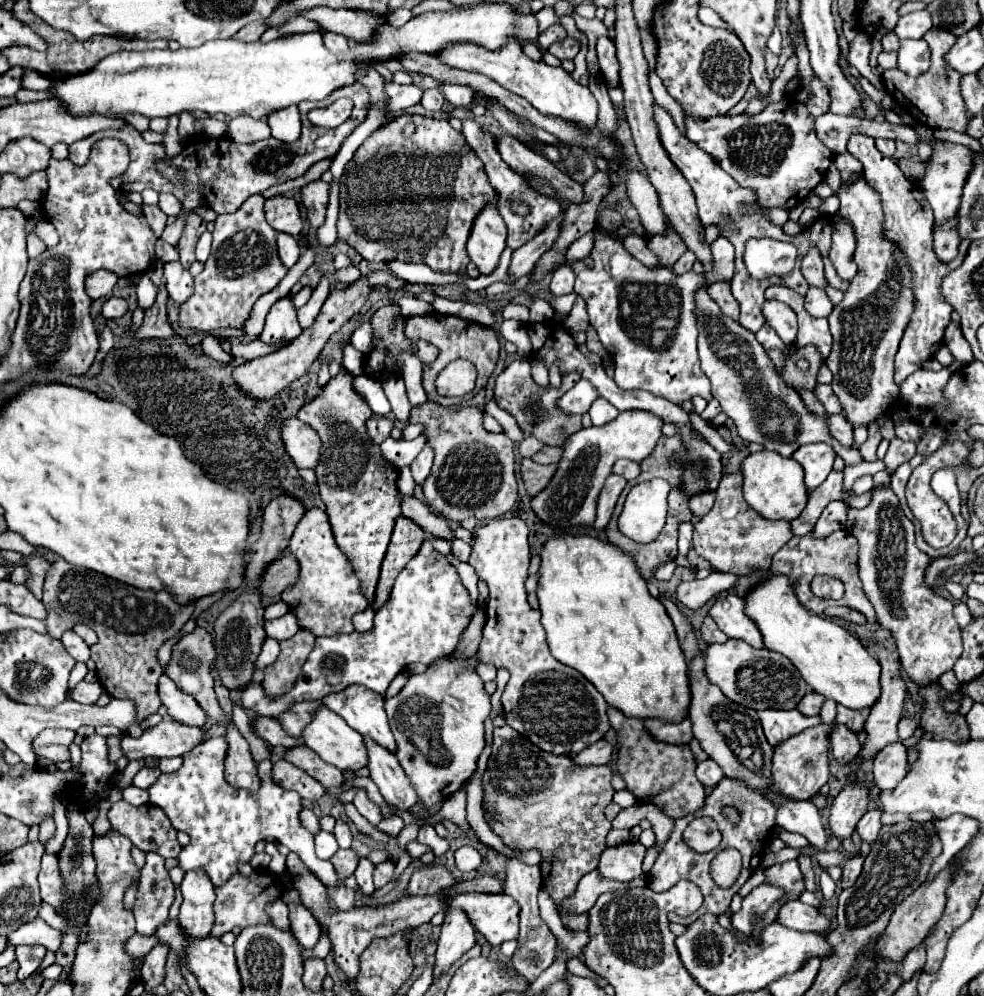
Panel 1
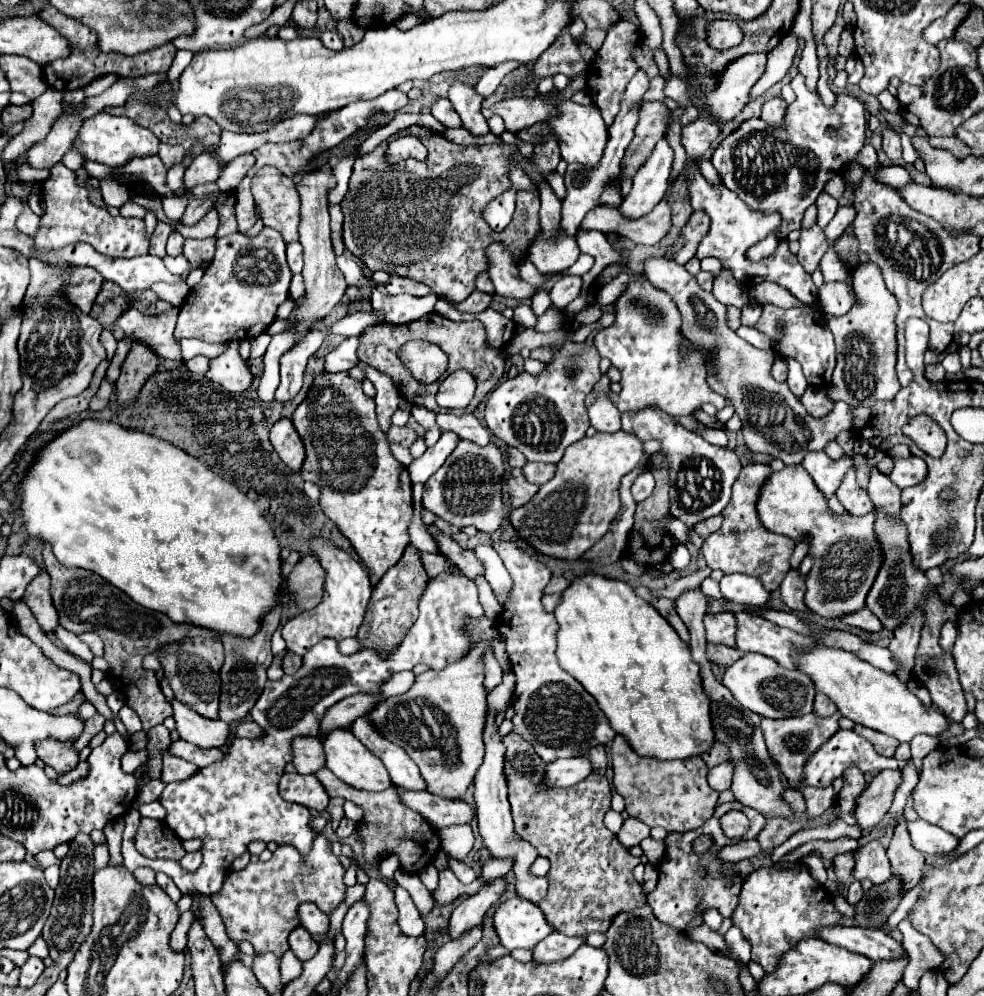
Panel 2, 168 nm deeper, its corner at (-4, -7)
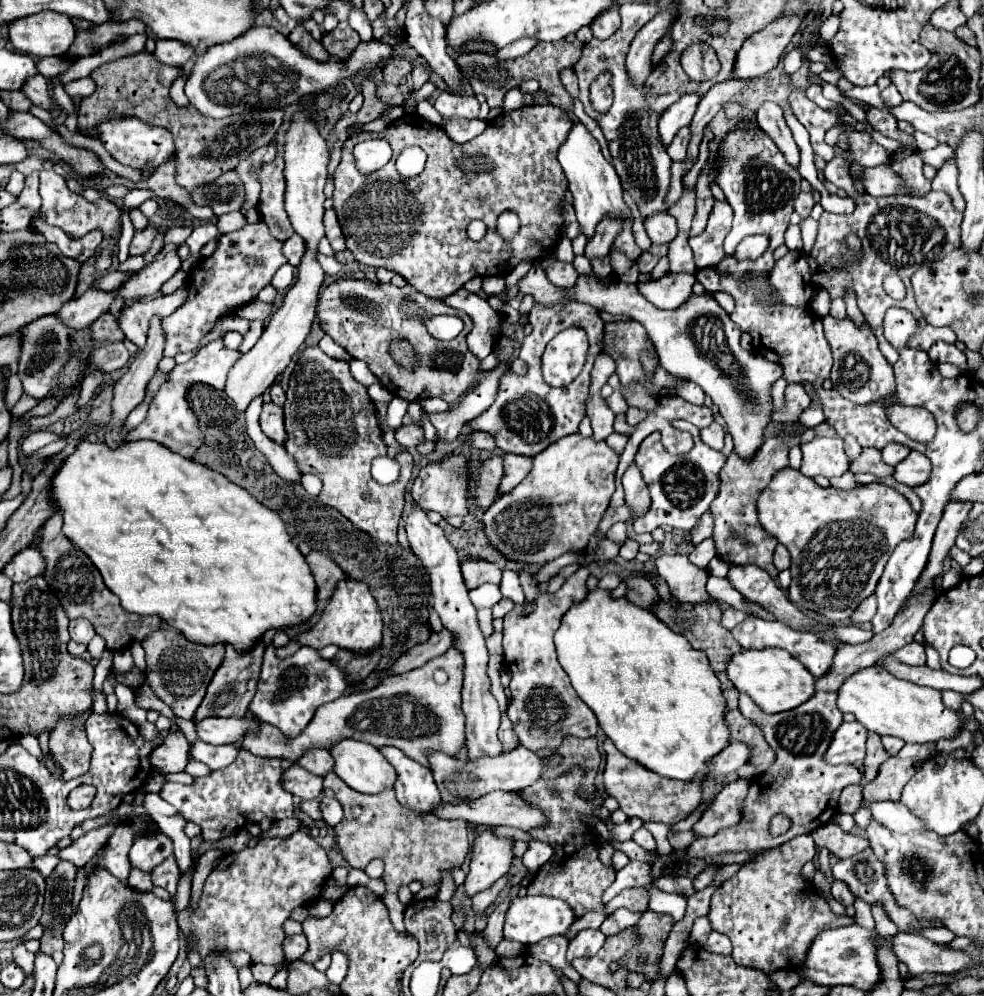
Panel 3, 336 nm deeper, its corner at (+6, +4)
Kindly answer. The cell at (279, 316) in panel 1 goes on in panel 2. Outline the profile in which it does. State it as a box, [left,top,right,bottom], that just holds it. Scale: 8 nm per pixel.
[276,331,326,403]

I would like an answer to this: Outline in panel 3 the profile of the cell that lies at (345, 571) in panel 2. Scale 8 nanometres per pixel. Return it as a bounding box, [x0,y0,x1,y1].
[298,576,382,652]

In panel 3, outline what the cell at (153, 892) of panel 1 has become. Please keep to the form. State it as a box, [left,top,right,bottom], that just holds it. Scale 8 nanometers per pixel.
[152,856,180,896]

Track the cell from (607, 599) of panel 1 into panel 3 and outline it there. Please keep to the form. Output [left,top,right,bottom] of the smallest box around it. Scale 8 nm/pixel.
[554,588,730,780]

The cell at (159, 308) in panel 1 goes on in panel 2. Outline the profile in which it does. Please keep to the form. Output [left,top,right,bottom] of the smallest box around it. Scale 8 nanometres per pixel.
[116,343,158,407]

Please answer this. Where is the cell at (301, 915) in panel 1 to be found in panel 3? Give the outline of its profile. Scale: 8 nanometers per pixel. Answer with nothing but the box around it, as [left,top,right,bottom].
[284,934,308,962]

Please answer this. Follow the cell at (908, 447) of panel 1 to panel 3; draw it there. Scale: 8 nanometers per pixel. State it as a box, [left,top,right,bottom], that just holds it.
[892,452,930,486]

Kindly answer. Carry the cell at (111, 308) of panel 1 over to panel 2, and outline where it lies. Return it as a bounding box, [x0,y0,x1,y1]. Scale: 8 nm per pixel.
[116,307,183,362]

